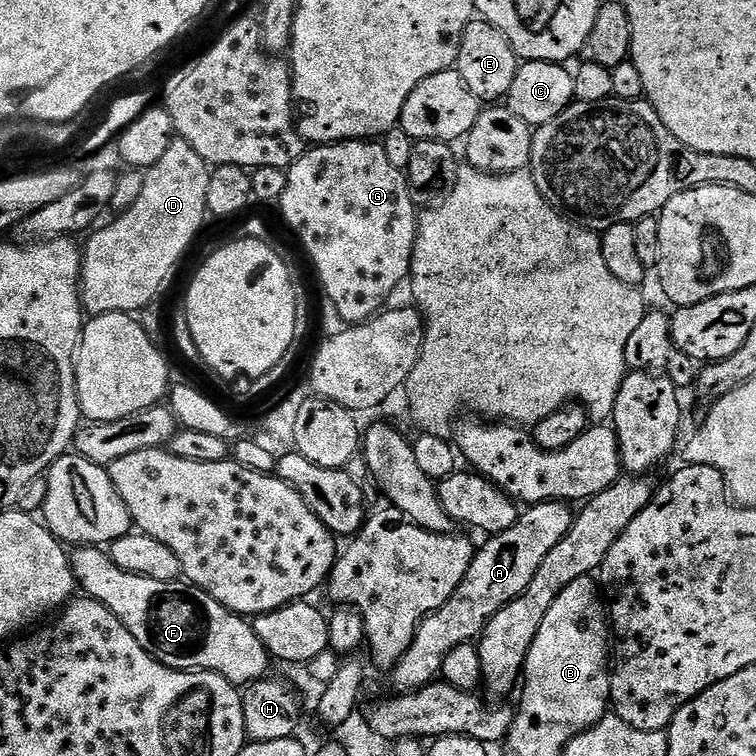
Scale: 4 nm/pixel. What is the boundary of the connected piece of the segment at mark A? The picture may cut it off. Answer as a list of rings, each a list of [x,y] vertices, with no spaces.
[[[548,500],[545,504],[525,507],[517,515],[510,530],[489,535],[485,539],[488,541],[477,547],[476,557],[470,562],[470,570],[466,570],[466,578],[462,578],[458,590],[454,590],[454,594],[450,594],[450,598],[440,609],[432,612],[420,623],[411,646],[394,667],[392,677],[399,691],[415,691],[433,683],[443,671],[446,654],[450,654],[450,651],[460,644],[475,641],[488,625],[488,620],[494,618],[494,614],[498,614],[502,606],[514,602],[514,598],[524,593],[526,586],[530,586],[530,578],[534,578],[538,566],[542,566],[542,561],[546,559],[546,554],[550,554],[550,550],[554,550],[554,546],[558,546],[558,542],[562,542],[562,538],[566,538],[566,534],[572,529],[574,512],[568,508],[571,507],[559,500]]]

